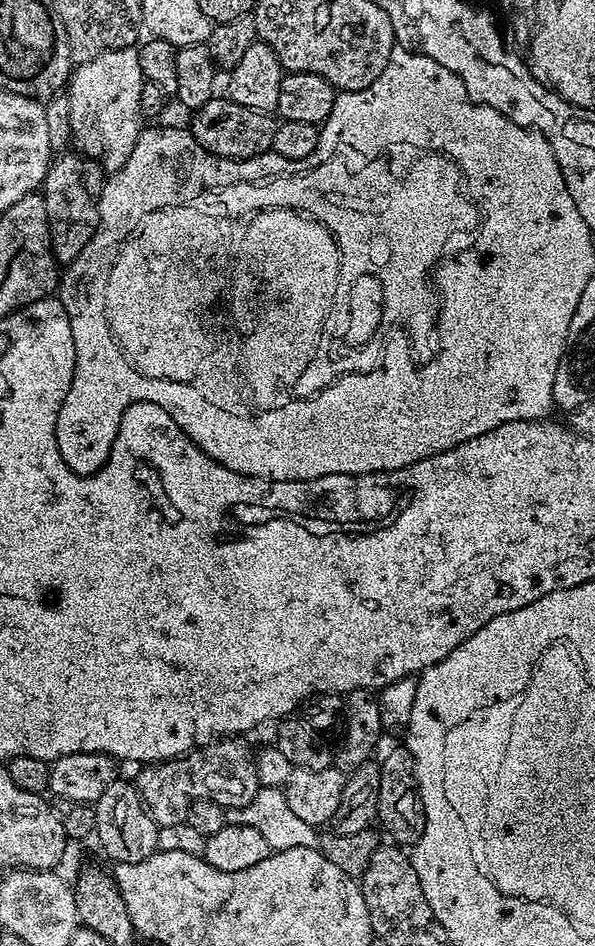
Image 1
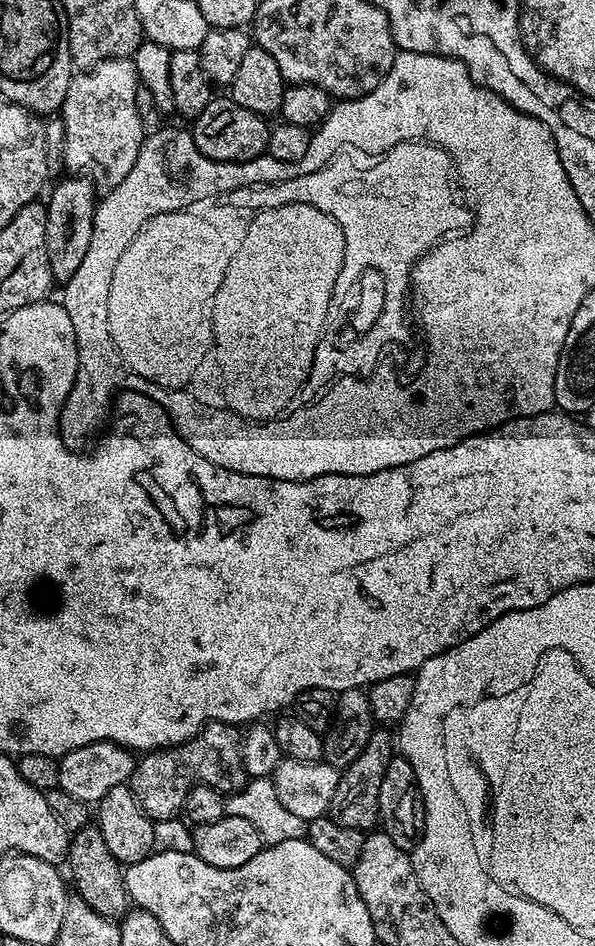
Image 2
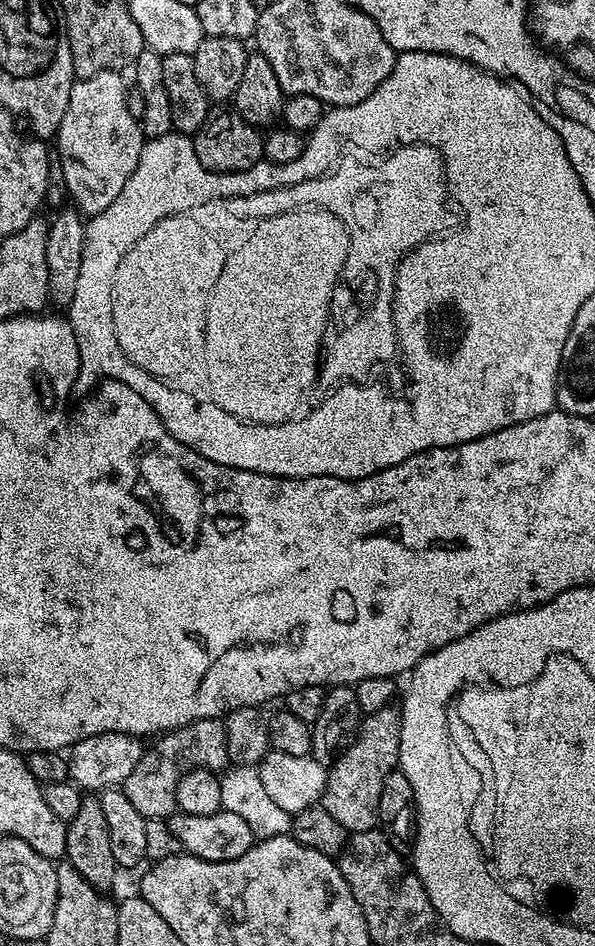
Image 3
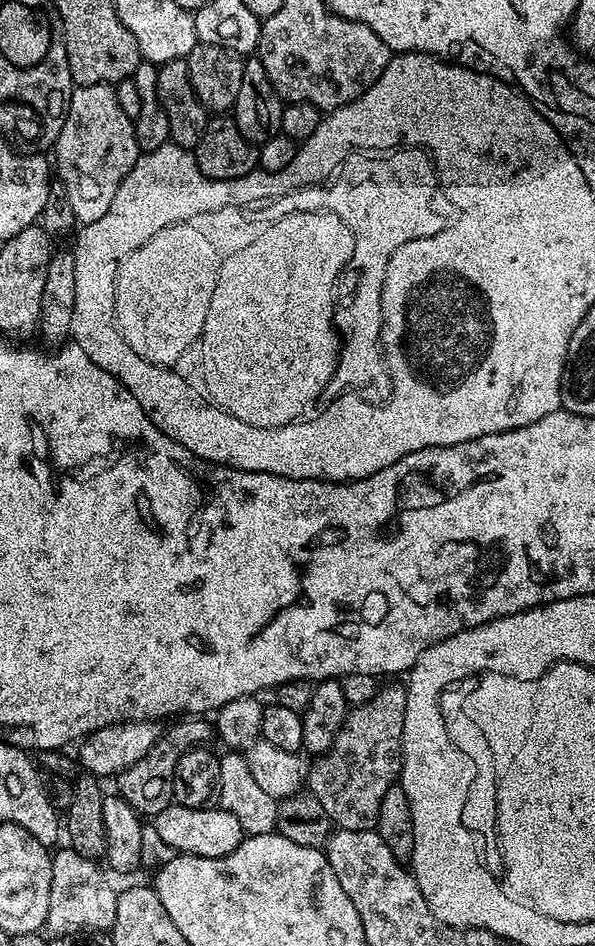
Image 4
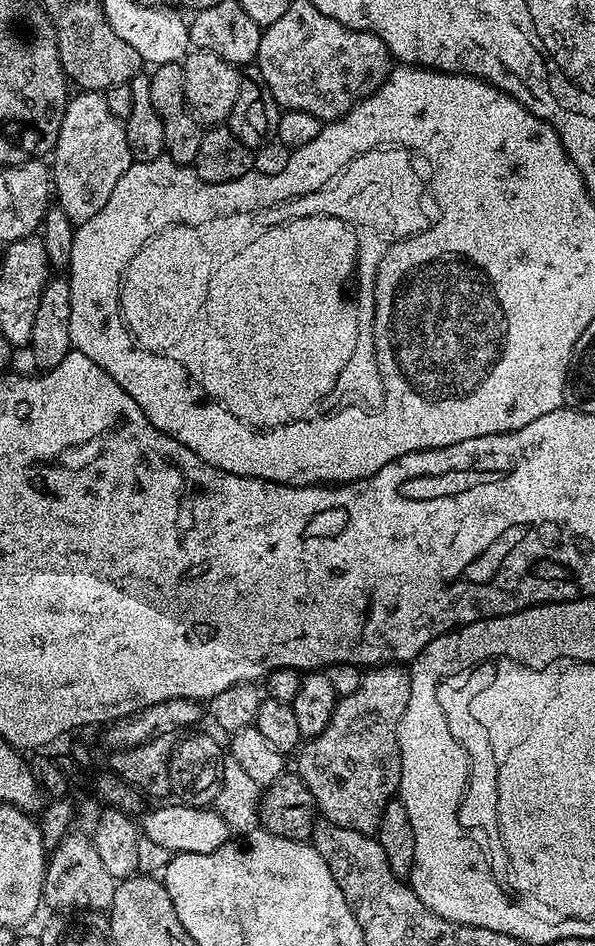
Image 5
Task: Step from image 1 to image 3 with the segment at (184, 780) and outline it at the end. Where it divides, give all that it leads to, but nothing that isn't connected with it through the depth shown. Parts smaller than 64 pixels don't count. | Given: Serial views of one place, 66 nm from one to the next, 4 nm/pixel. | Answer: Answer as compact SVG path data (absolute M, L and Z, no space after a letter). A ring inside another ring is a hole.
M219 719L199 720L189 724L187 728L177 728L165 732L155 741L153 748L149 747L144 757L134 766L130 778L126 778L122 790L134 810L142 814L145 820L164 820L177 811L176 791L180 777L186 771L184 759L192 752L192 768L209 768L217 774L223 773L229 767L227 754L227 730Z

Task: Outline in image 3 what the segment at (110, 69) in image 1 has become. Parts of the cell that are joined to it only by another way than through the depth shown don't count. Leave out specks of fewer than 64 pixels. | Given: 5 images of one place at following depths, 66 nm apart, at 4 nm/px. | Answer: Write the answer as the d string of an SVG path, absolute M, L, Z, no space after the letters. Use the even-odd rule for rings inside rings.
M99 72L93 76L77 79L70 90L70 106L66 106L66 114L62 118L60 128L54 137L54 148L60 151L60 172L64 175L64 184L72 195L71 203L85 217L97 216L118 194L122 194L122 186L126 186L126 178L134 174L134 166L138 166L138 158L142 158L144 132L140 129L140 121L130 114L128 109L129 85L124 85L120 72Z

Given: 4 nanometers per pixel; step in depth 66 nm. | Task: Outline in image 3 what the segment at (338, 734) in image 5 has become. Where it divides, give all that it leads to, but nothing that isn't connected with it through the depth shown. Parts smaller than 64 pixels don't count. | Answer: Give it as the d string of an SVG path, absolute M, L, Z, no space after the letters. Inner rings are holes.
M389 706L367 713L350 743L337 755L328 768L322 806L338 826L350 834L370 832L380 818L382 786L400 763L400 710Z

